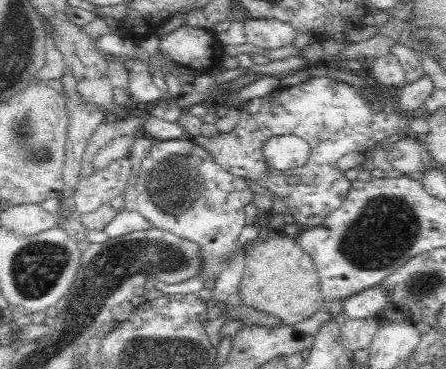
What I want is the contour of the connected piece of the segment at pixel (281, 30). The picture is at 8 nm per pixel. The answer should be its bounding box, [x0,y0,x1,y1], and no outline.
[243,18,298,49]

